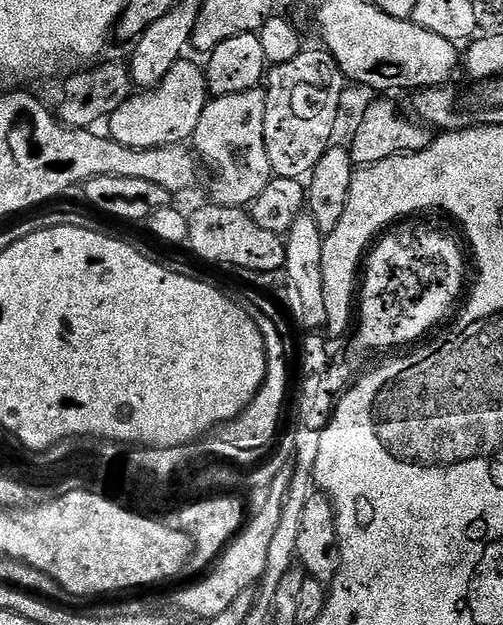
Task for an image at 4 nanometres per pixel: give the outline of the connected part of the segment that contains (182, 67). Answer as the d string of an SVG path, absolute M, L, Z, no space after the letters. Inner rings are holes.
M181 61L166 73L164 80L158 86L133 94L107 120L106 127L111 138L122 145L142 149L155 147L170 147L183 144L195 136L198 121L206 109L210 98L206 71L196 63ZM112 130L112 131L111 131ZM188 139L188 140L184 140Z

